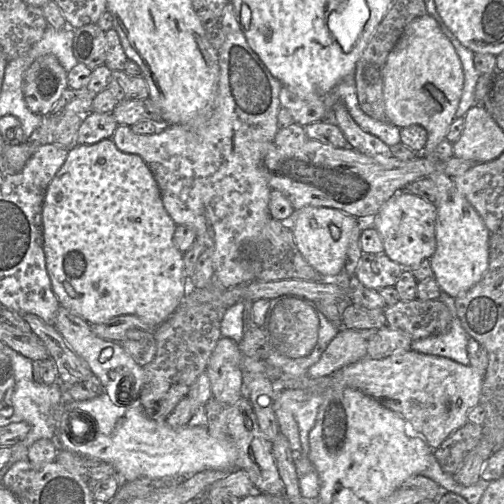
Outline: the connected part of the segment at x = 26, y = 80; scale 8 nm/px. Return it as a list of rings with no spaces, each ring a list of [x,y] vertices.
[[[51,54],[35,59],[23,77],[24,100],[35,114],[48,115],[67,88],[67,72]]]

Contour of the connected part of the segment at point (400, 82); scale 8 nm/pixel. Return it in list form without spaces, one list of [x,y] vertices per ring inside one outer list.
[[[430,14],[416,17],[409,22],[393,49],[388,54],[383,69],[383,99],[388,122],[403,128],[418,124],[427,131],[427,142],[422,151],[423,156],[430,160],[437,160],[435,149],[446,139],[450,125],[455,119],[462,89],[464,73],[462,63],[449,38],[442,31],[438,21]]]

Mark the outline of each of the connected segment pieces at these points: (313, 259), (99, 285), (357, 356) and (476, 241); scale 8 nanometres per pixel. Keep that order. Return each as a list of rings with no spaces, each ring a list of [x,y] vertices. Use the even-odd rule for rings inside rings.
[[[307,206],[294,212],[289,221],[296,246],[305,261],[316,270],[323,279],[336,277],[345,265],[351,233],[358,223],[368,224],[354,216],[329,207]]]
[[[111,138],[95,144],[78,144],[66,148],[69,149],[66,160],[49,183],[42,206],[43,247],[54,295],[60,306],[89,324],[102,323],[120,315],[134,315],[151,326],[158,326],[175,311],[184,298],[188,289],[188,278],[183,271],[182,253],[173,241],[176,224],[163,207],[160,190],[149,167],[140,156],[120,151]]]
[[[388,325],[382,328],[352,330],[341,328],[330,341],[320,359],[308,370],[309,378],[323,378],[336,370],[356,363],[362,359],[382,359],[396,353],[411,350],[413,340],[401,330],[393,329]]]
[[[442,173],[435,180],[437,199],[436,250],[430,264],[442,292],[456,298],[476,285],[489,264],[489,237],[483,219],[457,189],[454,179]]]

